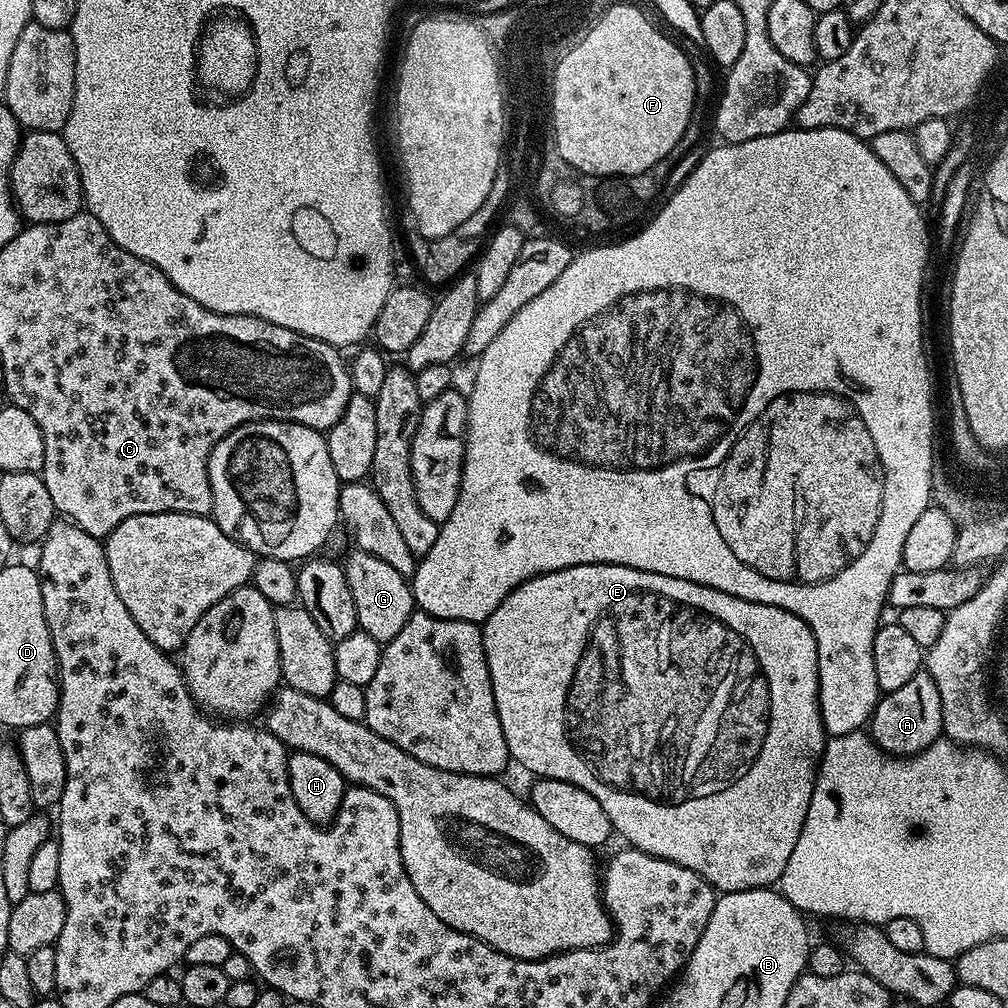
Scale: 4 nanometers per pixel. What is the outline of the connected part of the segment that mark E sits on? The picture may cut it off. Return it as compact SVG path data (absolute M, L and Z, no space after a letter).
M583 564L523 580L500 603L498 610L494 610L494 614L490 614L490 618L484 621L482 631L486 662L490 670L490 682L494 690L494 702L498 710L498 718L502 722L502 734L506 734L508 755L515 763L517 760L526 771L533 772L533 777L570 782L574 786L586 790L586 794L594 794L594 798L598 798L599 804L602 805L602 810L606 810L606 818L610 818L613 829L619 835L621 832L628 839L625 841L631 847L642 850L651 856L674 862L678 866L686 866L686 870L694 870L694 874L702 874L702 878L706 878L706 882L710 882L717 893L766 888L779 881L782 870L786 870L786 862L790 862L790 854L794 851L795 844L798 843L798 834L802 834L802 822L806 822L806 810L810 810L810 798L814 794L816 769L820 767L820 755L824 752L826 743L824 723L820 717L820 695L818 694L818 646L814 634L805 620L778 606L750 602L746 598L734 598L734 594L726 594L722 590L714 590L710 586L702 586L682 578L634 570L630 566L622 566L621 564Z

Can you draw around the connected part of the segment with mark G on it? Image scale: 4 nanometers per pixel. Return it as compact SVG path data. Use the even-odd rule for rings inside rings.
M352 550L342 567L346 574L346 582L350 582L350 594L354 594L354 610L358 610L356 623L359 631L370 634L370 638L387 642L393 640L406 626L406 622L414 611L412 586L409 577L398 574L394 566L382 562L382 558L374 558L374 554L366 554Z

